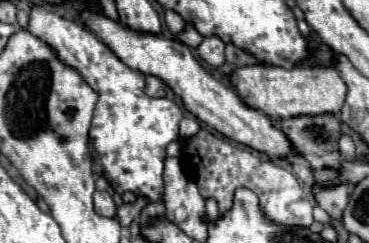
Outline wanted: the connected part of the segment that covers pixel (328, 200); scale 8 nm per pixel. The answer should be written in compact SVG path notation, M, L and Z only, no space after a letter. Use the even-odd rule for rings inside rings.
M349 184L313 186L313 196L315 196L317 204L329 212L331 218L341 218L343 208L349 200Z

